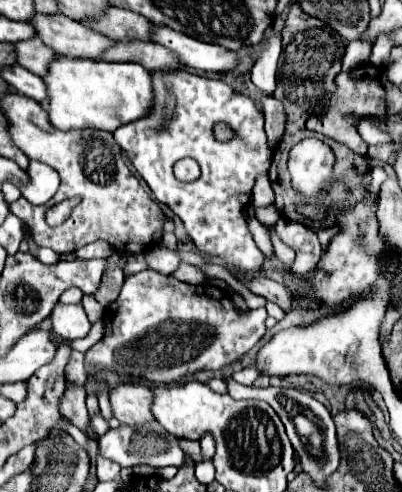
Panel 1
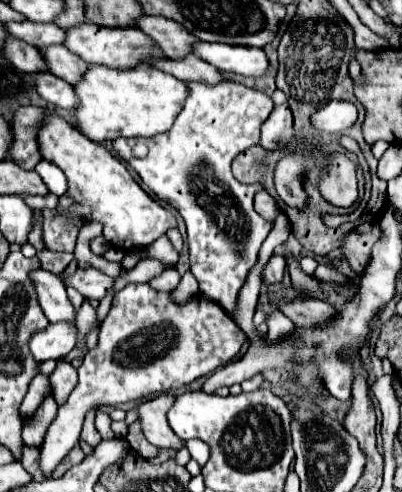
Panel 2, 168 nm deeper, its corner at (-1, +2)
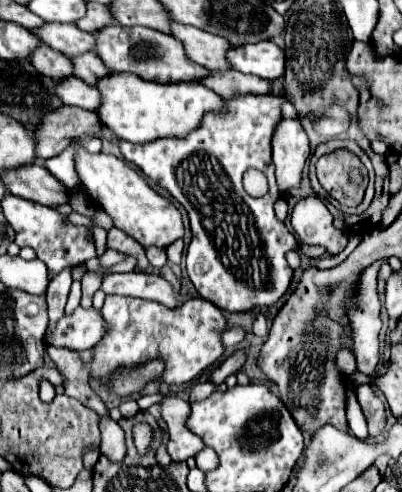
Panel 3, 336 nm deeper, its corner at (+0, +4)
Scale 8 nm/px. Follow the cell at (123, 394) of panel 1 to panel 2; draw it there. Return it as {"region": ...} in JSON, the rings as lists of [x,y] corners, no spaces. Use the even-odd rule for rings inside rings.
{"region":[[[159,394],[143,402],[137,408],[137,412],[143,426],[143,434],[153,446],[179,452],[185,446],[185,442],[179,440],[179,436],[169,428],[169,422],[167,422],[167,412],[173,404],[175,404],[173,394]]]}

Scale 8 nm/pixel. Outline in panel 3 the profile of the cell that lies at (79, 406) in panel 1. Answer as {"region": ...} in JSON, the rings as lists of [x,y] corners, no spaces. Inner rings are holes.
{"region":[[[54,346],[46,348],[50,360],[58,368],[62,380],[64,380],[64,394],[70,398],[80,400],[84,406],[92,408],[98,414],[108,414],[104,402],[94,394],[94,390],[88,384],[88,374],[84,374],[84,362],[80,360],[78,352],[74,350],[56,350]]]}

